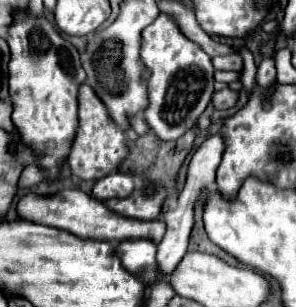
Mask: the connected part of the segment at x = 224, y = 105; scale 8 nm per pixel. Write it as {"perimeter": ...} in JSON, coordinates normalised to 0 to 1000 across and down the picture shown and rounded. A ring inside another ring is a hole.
{"perimeter":[[[774,287],[720,300],[720,345],[726,345],[726,358],[774,358],[774,352],[794,345],[794,332],[801,332],[801,300],[787,300]]]}

